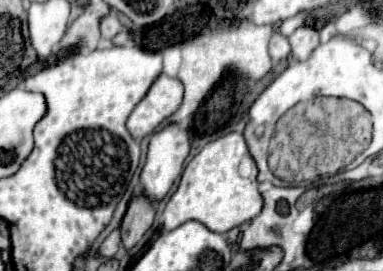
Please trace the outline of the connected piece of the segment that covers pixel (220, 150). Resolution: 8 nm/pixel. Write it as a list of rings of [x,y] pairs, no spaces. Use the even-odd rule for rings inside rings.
[[[229,133],[207,143],[185,167],[179,187],[163,211],[163,229],[173,231],[193,219],[215,233],[227,233],[233,227],[251,221],[263,209],[263,195],[257,189],[257,173],[257,163],[241,133]]]

